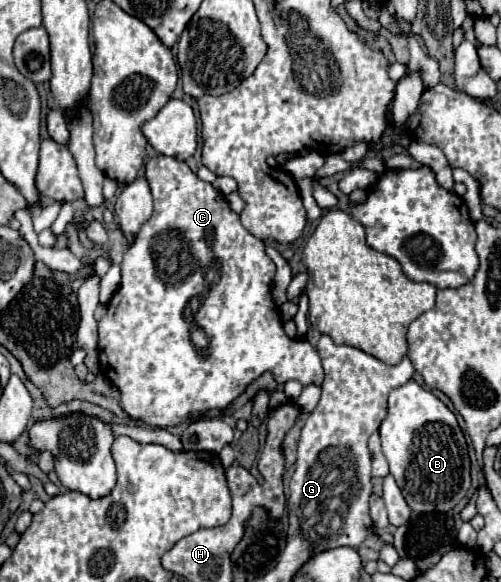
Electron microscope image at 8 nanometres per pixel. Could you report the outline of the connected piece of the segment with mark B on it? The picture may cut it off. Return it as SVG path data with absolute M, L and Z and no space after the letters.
M409 380L405 386L391 390L389 414L383 420L379 432L381 432L383 454L389 462L389 474L395 478L397 486L403 492L405 502L415 514L449 512L467 496L471 488L471 474L469 474L469 456L467 456L465 436L457 424L455 414L431 390L425 390L415 380Z

